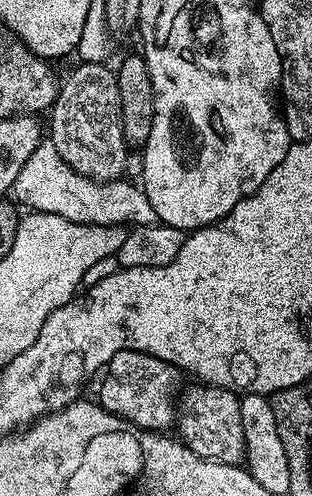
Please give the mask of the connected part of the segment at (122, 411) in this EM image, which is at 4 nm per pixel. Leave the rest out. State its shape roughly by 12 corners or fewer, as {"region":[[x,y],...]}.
{"region":[[123,350],[100,377],[99,403],[150,432],[175,424],[174,364]]}

